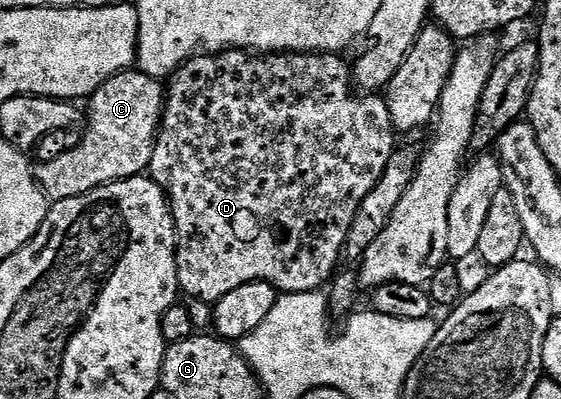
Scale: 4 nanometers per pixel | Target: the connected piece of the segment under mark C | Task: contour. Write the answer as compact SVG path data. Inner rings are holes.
M124 70L104 80L89 97L87 133L79 144L34 169L35 183L48 201L85 194L89 190L138 176L148 165L157 127L163 115L165 88L156 77L138 70Z

